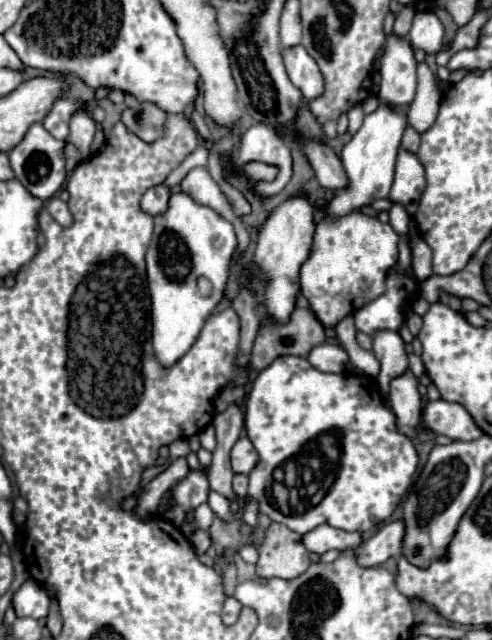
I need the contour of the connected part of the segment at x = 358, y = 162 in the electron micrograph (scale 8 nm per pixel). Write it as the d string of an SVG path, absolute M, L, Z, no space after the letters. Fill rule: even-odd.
M380 105L374 113L366 115L362 127L358 133L352 135L352 139L342 147L339 156L342 167L348 177L348 185L342 189L334 189L332 197L324 205L324 219L338 219L342 217L342 205L346 213L354 213L361 207L368 206L375 199L388 197L392 177L394 177L394 163L396 163L396 151L400 147L400 137L406 127L406 113L394 111L386 105Z

